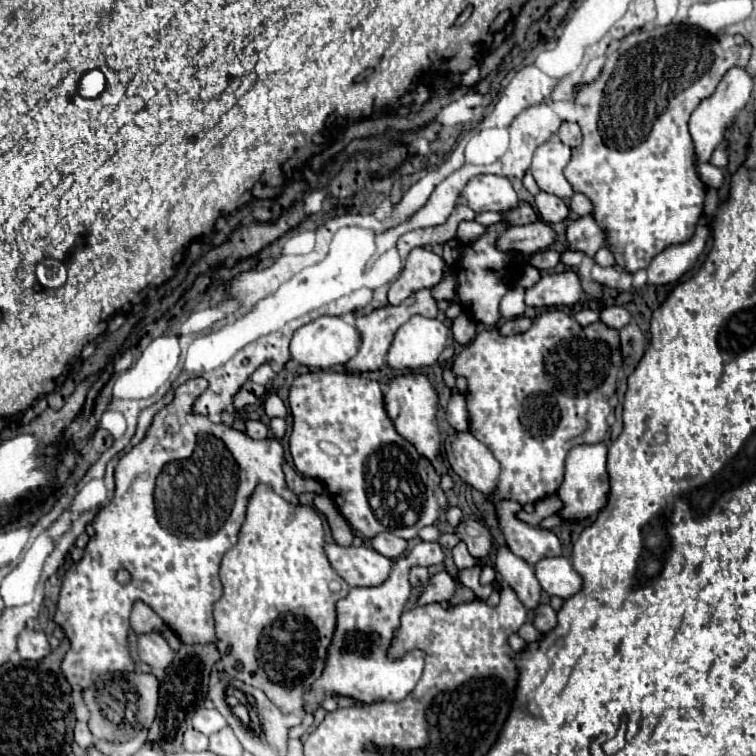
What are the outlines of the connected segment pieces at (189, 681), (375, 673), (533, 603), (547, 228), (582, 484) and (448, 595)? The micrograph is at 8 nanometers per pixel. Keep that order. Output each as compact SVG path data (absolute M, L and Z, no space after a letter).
M183 644L177 652L175 662L165 670L165 678L159 688L159 708L157 718L149 728L147 744L159 744L159 748L165 750L165 754L177 752L183 744L183 734L187 730L187 712L195 712L207 696L207 684L209 684L209 672L213 664L219 660L219 652L215 644Z
M401 558L393 562L391 576L375 588L351 588L337 604L337 628L327 650L321 676L305 690L303 702L307 710L321 708L327 696L349 696L363 704L379 700L399 702L417 686L425 656L419 650L407 652L403 658L389 658L389 648L399 632L401 614L411 598L409 580L401 580Z
M499 546L495 570L499 572L501 580L513 588L513 592L519 596L519 600L527 608L529 620L533 620L541 604L541 588L539 588L539 580L535 578L533 568L521 558L517 558L509 548Z
M537 220L527 226L513 226L499 238L501 250L519 250L523 254L533 254L537 250L547 250L553 242L557 242L559 234L551 228L551 224Z
M581 444L571 448L567 462L565 462L565 480L561 488L557 490L559 500L563 502L563 508L557 512L557 516L565 522L579 522L587 518L595 518L605 506L607 496L611 494L609 476L607 476L607 444Z
M439 572L431 576L427 588L419 596L417 604L429 604L429 602L449 602L457 592L459 582L449 572Z

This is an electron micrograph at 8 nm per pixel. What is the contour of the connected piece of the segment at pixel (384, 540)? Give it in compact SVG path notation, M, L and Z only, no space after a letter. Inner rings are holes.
M381 532L379 536L375 536L375 538L371 540L371 544L373 544L373 548L375 548L379 554L383 554L383 556L387 556L387 558L391 558L391 560L399 558L399 556L407 550L407 540L403 540L403 538L399 538L399 536L393 536L391 532Z

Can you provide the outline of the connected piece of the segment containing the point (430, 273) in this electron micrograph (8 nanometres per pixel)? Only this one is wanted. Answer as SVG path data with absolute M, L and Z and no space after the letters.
M413 248L401 276L389 288L389 304L401 304L411 294L433 288L443 278L445 260L429 248Z

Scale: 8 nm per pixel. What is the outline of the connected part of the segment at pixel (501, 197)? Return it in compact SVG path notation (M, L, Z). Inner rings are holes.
M475 176L465 184L461 196L475 212L503 212L515 208L519 202L511 180L503 176Z

